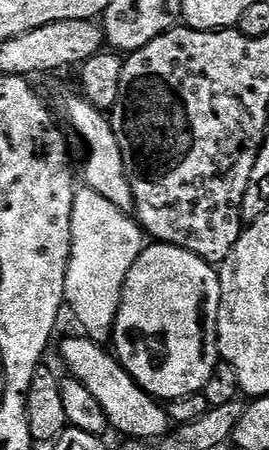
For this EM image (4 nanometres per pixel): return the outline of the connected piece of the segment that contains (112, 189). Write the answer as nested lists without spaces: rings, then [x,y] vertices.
[[[83,95],[68,97],[64,101],[64,113],[72,124],[72,129],[84,140],[88,148],[88,162],[84,165],[83,184],[89,189],[98,191],[102,199],[110,199],[118,211],[131,214],[136,207],[132,194],[132,181],[128,177],[128,168],[124,166],[122,147],[118,147],[118,139],[112,130],[112,122],[106,116],[105,110],[94,107]]]

